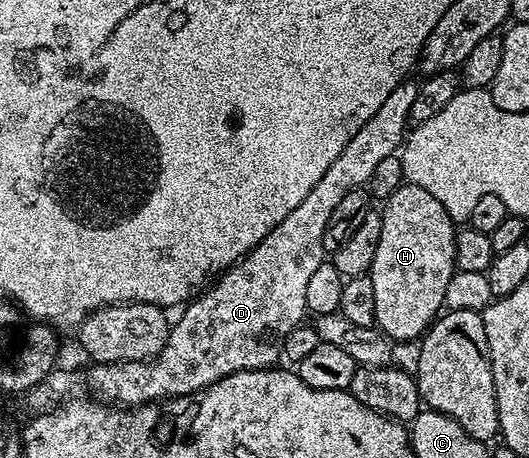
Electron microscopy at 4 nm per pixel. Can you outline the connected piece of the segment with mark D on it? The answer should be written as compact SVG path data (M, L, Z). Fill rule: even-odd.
M406 82L395 86L395 90L387 94L383 106L379 106L379 110L375 110L375 114L371 114L371 118L367 118L367 122L363 122L363 126L349 139L343 154L339 154L339 158L335 158L335 162L327 166L327 174L323 174L323 178L315 182L311 194L307 194L307 198L303 198L303 202L299 202L299 206L295 206L295 210L291 210L291 214L287 214L283 222L276 224L247 255L232 265L214 288L206 287L200 295L184 305L185 313L178 320L172 321L169 337L161 353L152 360L89 366L85 372L88 395L110 406L131 409L138 404L151 404L174 396L192 396L236 372L274 367L282 359L281 347L287 334L291 334L291 330L306 319L307 285L311 283L311 274L315 274L315 270L319 270L319 266L327 260L323 234L327 230L327 218L331 218L331 210L339 206L340 200L352 188L368 185L371 173L377 169L379 162L383 162L383 158L398 155L407 139L411 106L415 106L418 94L416 83Z

